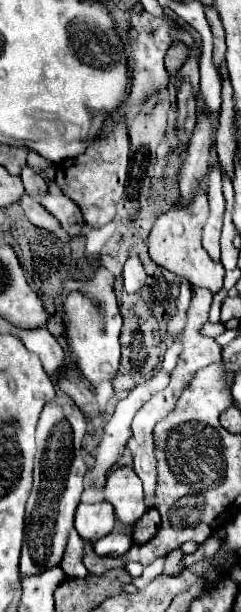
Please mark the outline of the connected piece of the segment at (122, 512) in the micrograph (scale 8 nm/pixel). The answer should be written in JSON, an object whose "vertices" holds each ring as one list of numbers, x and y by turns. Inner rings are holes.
{"vertices":[[119,467,111,471,103,493,105,501,113,505,115,519,121,525,133,525,147,511,143,503,143,485,141,479,135,475,133,467]]}

